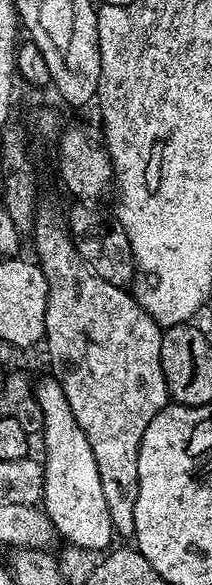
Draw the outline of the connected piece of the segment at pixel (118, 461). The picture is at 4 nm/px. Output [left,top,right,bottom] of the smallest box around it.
[32,208,168,538]

